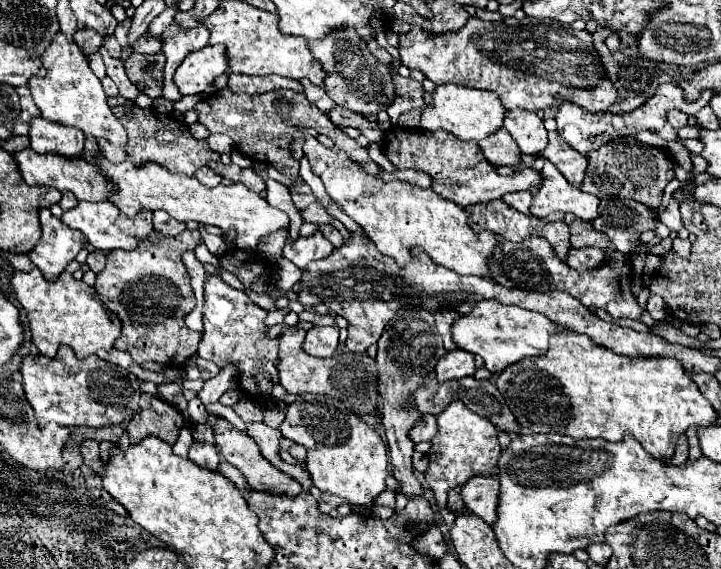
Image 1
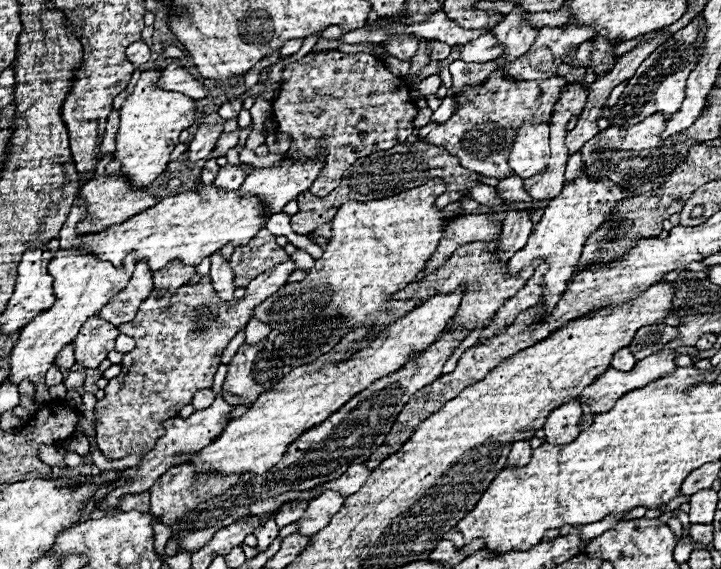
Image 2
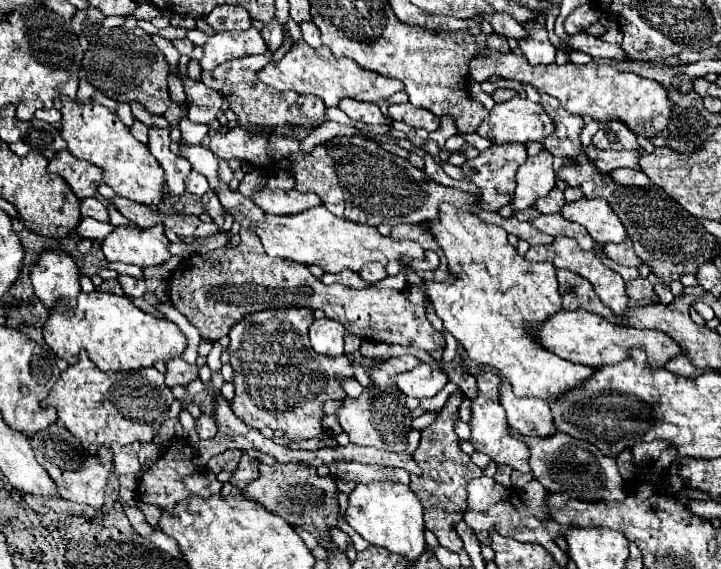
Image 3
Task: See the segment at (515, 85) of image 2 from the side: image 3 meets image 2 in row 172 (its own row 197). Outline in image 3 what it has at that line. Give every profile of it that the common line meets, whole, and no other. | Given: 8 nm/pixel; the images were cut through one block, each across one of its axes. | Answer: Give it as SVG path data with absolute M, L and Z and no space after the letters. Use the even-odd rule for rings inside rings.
M510 142L510 144L502 144L502 146L490 146L484 152L480 152L478 158L474 160L466 160L462 170L468 182L474 182L480 188L480 196L478 202L482 208L486 210L494 210L498 212L498 208L502 204L510 204L514 198L514 186L516 186L516 170L518 166L522 166L522 162L526 162L528 154L526 154L526 146L520 142Z

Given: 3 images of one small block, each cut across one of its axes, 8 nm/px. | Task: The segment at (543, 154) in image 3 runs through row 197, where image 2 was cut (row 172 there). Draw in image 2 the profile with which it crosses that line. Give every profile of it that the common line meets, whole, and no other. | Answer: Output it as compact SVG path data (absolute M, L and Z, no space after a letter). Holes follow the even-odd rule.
M524 124L510 152L510 168L520 178L542 174L550 160L548 124Z

